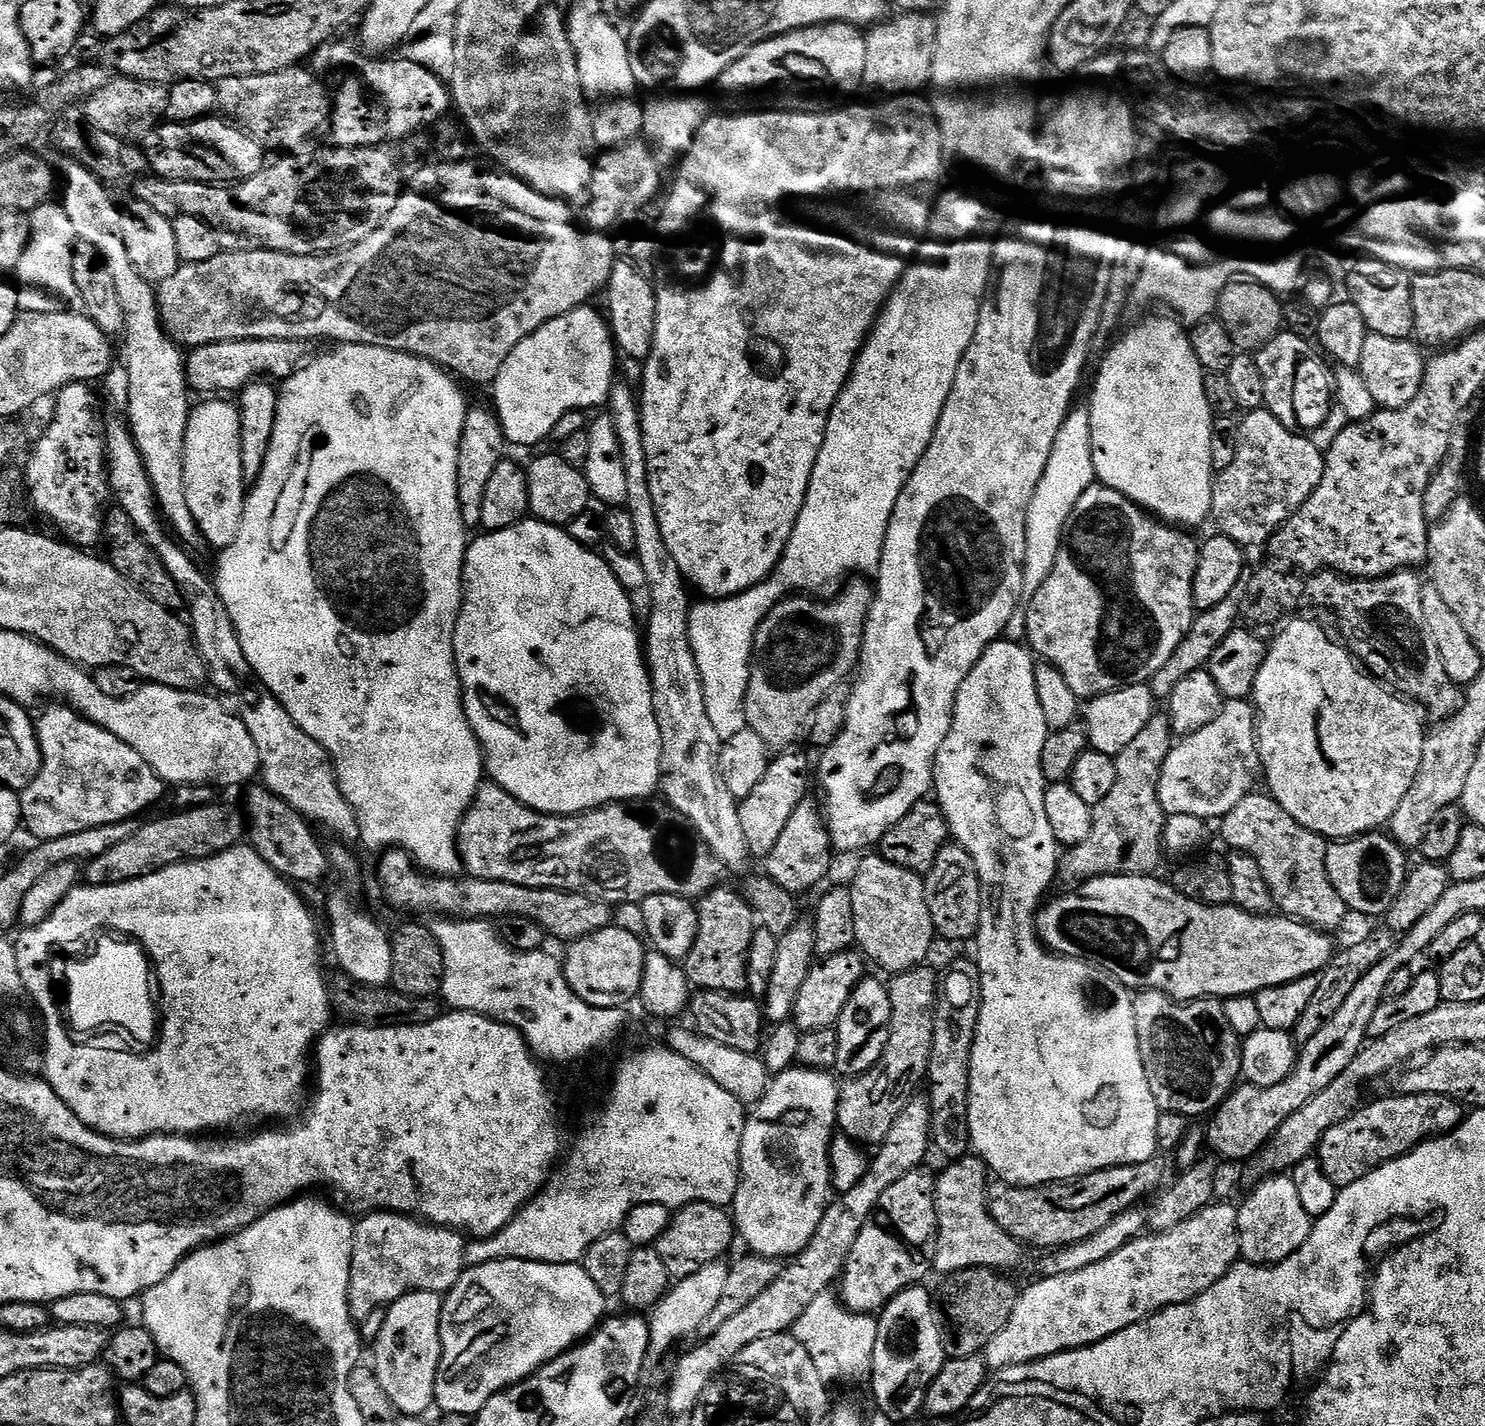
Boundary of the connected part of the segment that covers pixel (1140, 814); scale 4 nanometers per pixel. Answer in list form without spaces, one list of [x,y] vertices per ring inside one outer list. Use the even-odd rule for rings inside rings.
[[[1154,714],[1145,728],[1116,756],[1118,779],[1110,794],[1092,809],[1092,825],[1086,842],[1075,844],[1063,853],[1058,876],[1068,886],[1093,880],[1099,876],[1147,876],[1155,873],[1164,850],[1164,822],[1166,813],[1158,786],[1162,766],[1172,752],[1174,733],[1167,715]],[[1073,883],[1073,884],[1072,884]]]

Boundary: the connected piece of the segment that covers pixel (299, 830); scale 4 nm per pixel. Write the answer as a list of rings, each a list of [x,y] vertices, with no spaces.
[[[263,786],[251,788],[247,789],[248,808],[246,807],[246,828],[250,833],[251,847],[285,880],[297,885],[318,883],[327,874],[328,868],[330,872],[330,856],[326,848],[324,852],[316,837],[317,829],[305,816],[298,814],[298,810],[278,798],[278,794]]]

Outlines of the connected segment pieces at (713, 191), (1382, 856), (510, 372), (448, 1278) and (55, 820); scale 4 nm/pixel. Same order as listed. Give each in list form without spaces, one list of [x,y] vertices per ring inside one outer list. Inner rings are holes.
[[[905,94],[895,98],[885,99],[884,104],[876,104],[871,108],[868,104],[856,104],[853,108],[836,108],[833,112],[744,112],[741,116],[709,115],[704,125],[698,130],[696,137],[687,152],[683,153],[679,161],[680,169],[676,172],[676,181],[672,184],[672,193],[664,204],[664,225],[659,235],[668,236],[662,240],[662,247],[658,252],[658,279],[655,281],[656,289],[656,326],[654,328],[654,346],[648,359],[643,361],[644,393],[639,393],[640,425],[644,431],[644,449],[646,450],[646,466],[648,467],[648,481],[650,494],[654,498],[654,510],[658,510],[658,526],[662,526],[662,538],[666,538],[666,547],[670,550],[670,558],[678,562],[678,570],[682,570],[685,581],[693,589],[701,588],[705,597],[714,600],[724,600],[728,596],[737,596],[760,584],[771,576],[776,564],[782,558],[784,548],[790,542],[790,534],[794,530],[794,522],[798,522],[798,514],[802,514],[802,502],[806,502],[806,490],[810,486],[810,474],[814,470],[814,462],[818,462],[818,454],[822,450],[822,442],[826,438],[826,422],[834,410],[834,402],[842,394],[846,382],[850,378],[852,368],[872,333],[884,306],[896,285],[904,277],[910,261],[919,253],[922,241],[929,235],[932,226],[932,209],[938,199],[944,180],[944,139],[936,121],[936,114],[931,103],[923,100],[920,94]]]
[[[1380,830],[1366,832],[1362,836],[1354,836],[1328,844],[1326,874],[1330,874],[1330,882],[1334,886],[1334,890],[1338,890],[1338,898],[1342,898],[1342,902],[1346,902],[1348,910],[1380,918],[1388,913],[1390,906],[1394,906],[1398,894],[1402,894],[1402,886],[1406,882],[1410,871],[1408,856],[1409,853],[1406,849],[1397,840],[1393,840],[1391,835]]]
[[[592,306],[575,308],[550,322],[543,324],[534,334],[522,338],[514,350],[510,350],[510,358],[502,362],[498,374],[494,377],[490,391],[496,399],[494,411],[500,418],[504,428],[504,439],[509,445],[521,444],[524,448],[532,448],[551,437],[558,418],[567,412],[579,412],[607,405],[612,395],[616,377],[616,356],[618,349],[612,338],[612,329],[605,317],[600,316]]]
[[[373,1210],[359,1218],[355,1221],[352,1285],[348,1291],[353,1317],[366,1317],[411,1292],[447,1294],[466,1271],[468,1244],[465,1233],[457,1229],[429,1224],[402,1212]]]
[[[60,702],[53,704],[56,705],[46,709],[35,721],[37,740],[41,746],[41,770],[28,788],[20,792],[23,827],[29,828],[37,841],[66,838],[66,834],[78,834],[94,826],[143,817],[147,808],[154,807],[163,798],[166,781],[152,769],[146,758],[142,758],[142,754],[138,754],[138,750],[134,750],[134,746],[122,742],[122,738],[90,722],[73,708]]]

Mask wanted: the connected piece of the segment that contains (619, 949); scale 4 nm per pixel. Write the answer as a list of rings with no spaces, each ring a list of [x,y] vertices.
[[[609,926],[567,945],[568,953],[562,956],[564,977],[569,986],[586,1002],[595,1008],[618,1008],[635,1001],[642,986],[642,966],[646,955],[645,941],[639,936]]]

